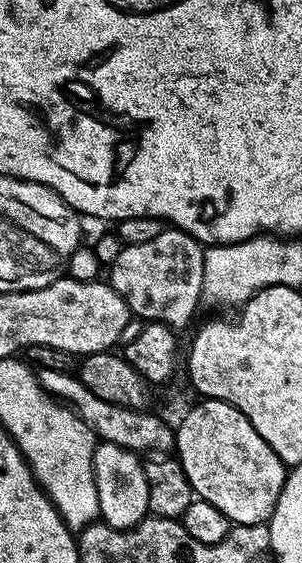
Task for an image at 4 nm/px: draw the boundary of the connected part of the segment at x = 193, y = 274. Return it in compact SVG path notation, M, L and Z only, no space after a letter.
M173 228L163 229L163 232L155 239L147 243L125 246L120 255L108 268L109 285L128 304L131 313L143 321L164 322L167 326L173 326L180 330L194 316L197 306L200 306L204 282L204 256L205 247L188 236L182 230Z

